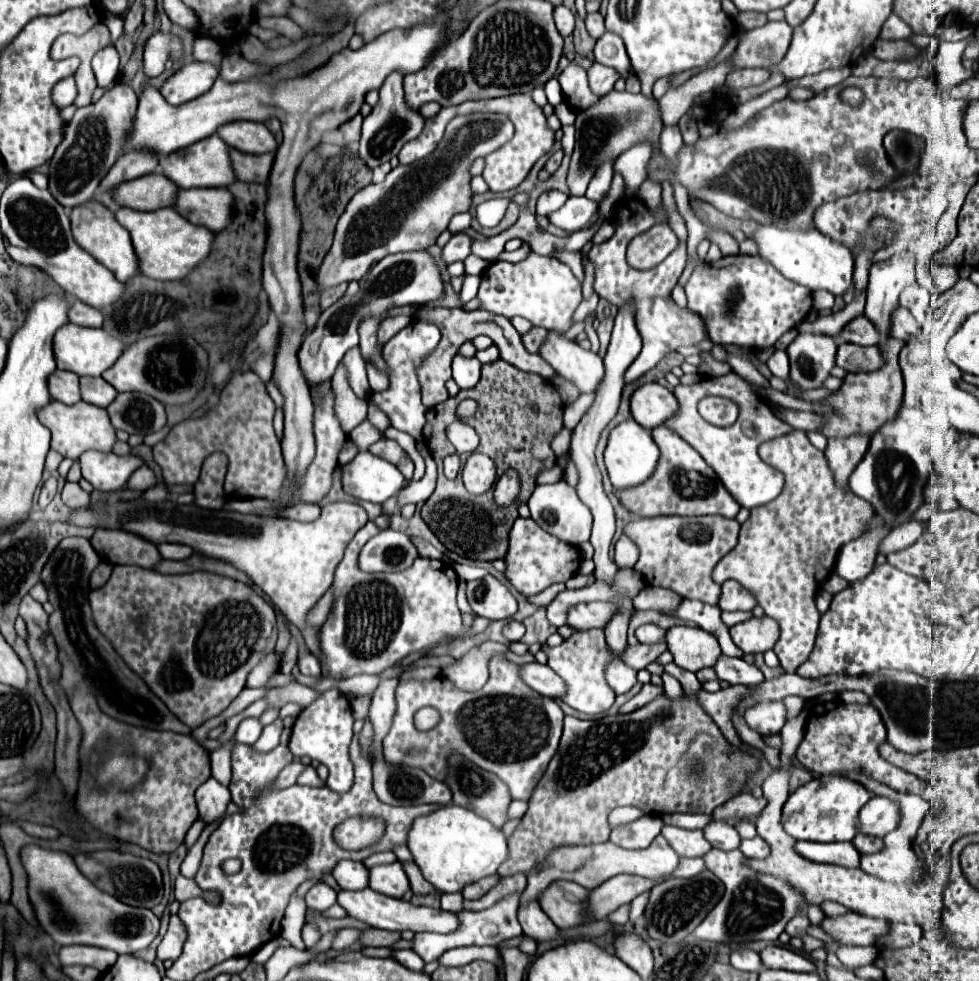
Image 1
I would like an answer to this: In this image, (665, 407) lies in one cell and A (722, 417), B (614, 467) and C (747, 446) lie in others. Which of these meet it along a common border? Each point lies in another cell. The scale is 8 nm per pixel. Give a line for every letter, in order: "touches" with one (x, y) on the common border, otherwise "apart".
A: apart
B: touches (640, 424)
C: touches (677, 405)

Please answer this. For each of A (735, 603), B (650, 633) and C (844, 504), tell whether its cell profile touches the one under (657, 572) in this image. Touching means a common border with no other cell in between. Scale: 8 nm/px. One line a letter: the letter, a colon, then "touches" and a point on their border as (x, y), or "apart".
A: touches (719, 595)
B: apart
C: touches (722, 557)

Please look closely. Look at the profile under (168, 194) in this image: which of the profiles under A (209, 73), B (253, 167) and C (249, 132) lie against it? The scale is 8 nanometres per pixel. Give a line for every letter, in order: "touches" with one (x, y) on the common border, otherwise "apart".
A: apart
B: apart
C: apart

